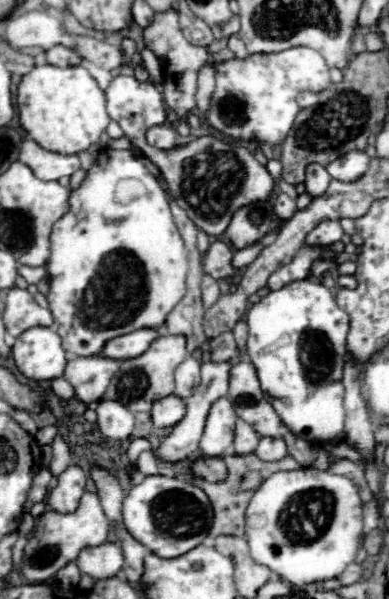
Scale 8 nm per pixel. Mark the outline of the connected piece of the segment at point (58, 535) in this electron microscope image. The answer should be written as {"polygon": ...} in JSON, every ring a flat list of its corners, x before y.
{"polygon":[[86,491,82,501,80,501,80,507,74,513,70,513,70,515,46,515,46,513,42,513,36,519,34,531,28,539,26,549,24,549,24,559,18,565,18,569,28,583,48,583,54,579,54,575,62,567,66,567,70,561,74,561,84,547,102,545,108,537,108,531,110,531,110,521,102,511,98,495]]}

